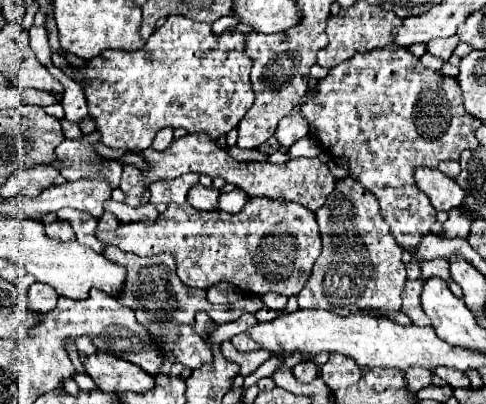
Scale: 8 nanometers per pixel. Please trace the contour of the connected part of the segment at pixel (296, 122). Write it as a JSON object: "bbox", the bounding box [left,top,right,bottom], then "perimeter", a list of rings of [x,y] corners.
{"bbox":[276,94,308,148],"perimeter":[[[308,94],[298,102],[298,106],[294,108],[294,114],[280,120],[278,128],[276,128],[276,140],[280,146],[284,148],[290,148],[292,144],[296,144],[300,138],[304,138],[308,134],[308,122],[300,116],[300,104],[308,100]]]}

